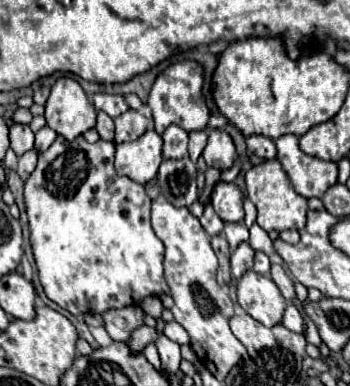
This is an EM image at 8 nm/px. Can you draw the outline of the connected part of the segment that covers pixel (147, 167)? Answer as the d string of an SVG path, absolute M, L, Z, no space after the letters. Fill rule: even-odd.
M145 131L137 141L119 143L115 153L115 171L141 185L147 185L161 165L161 137Z

